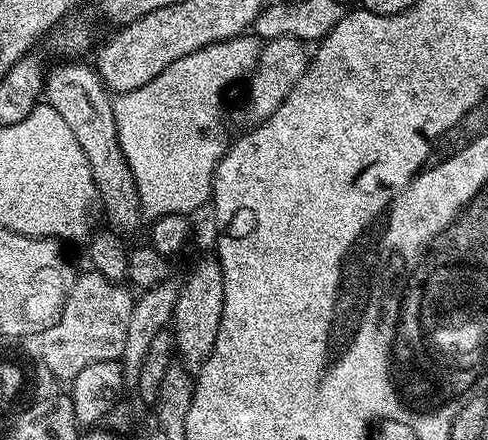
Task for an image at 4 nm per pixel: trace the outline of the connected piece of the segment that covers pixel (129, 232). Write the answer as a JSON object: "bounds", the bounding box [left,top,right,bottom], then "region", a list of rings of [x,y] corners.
{"bounds":[45,59,144,239],"region":[[[67,59],[64,65],[55,65],[48,68],[45,73],[45,101],[50,105],[61,119],[65,119],[65,127],[73,131],[73,139],[81,143],[81,151],[85,151],[85,159],[89,159],[91,168],[91,178],[95,181],[98,200],[101,202],[101,209],[107,212],[107,221],[112,230],[124,239],[135,237],[139,233],[139,228],[143,225],[144,210],[140,206],[138,187],[135,186],[135,179],[127,166],[127,161],[122,155],[122,149],[118,145],[117,127],[113,119],[113,109],[111,107],[112,94],[106,85],[103,84],[99,74],[95,72],[90,64],[78,65],[78,60]]]}

